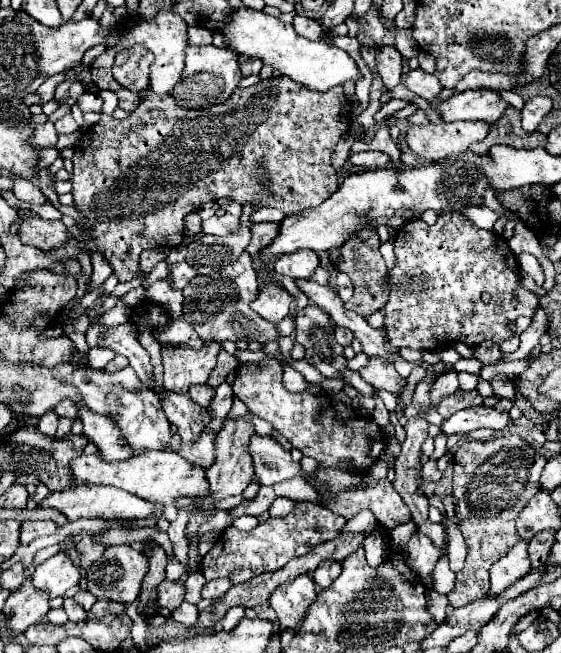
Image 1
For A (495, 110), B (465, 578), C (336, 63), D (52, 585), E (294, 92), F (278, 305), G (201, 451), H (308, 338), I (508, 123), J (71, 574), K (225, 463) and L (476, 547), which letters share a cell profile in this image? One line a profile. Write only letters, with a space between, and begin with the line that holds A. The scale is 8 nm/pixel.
A
B L
C
D J
E
F
G
H
I
K

